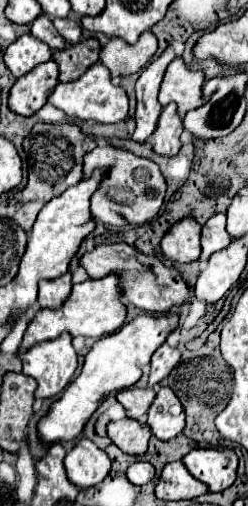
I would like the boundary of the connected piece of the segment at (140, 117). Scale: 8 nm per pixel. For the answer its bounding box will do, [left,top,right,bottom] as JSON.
[131,47,175,145]

